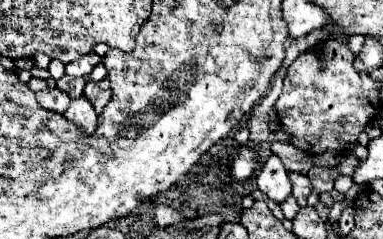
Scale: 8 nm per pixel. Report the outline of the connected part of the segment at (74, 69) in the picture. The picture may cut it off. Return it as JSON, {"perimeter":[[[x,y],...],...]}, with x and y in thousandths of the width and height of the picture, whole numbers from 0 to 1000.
{"perimeter":[[[235,218],[235,226],[214,234],[209,251],[172,268],[172,310],[183,310],[183,318],[230,318],[245,293],[245,276],[261,268],[261,259],[266,259],[266,243],[245,218]]]}

